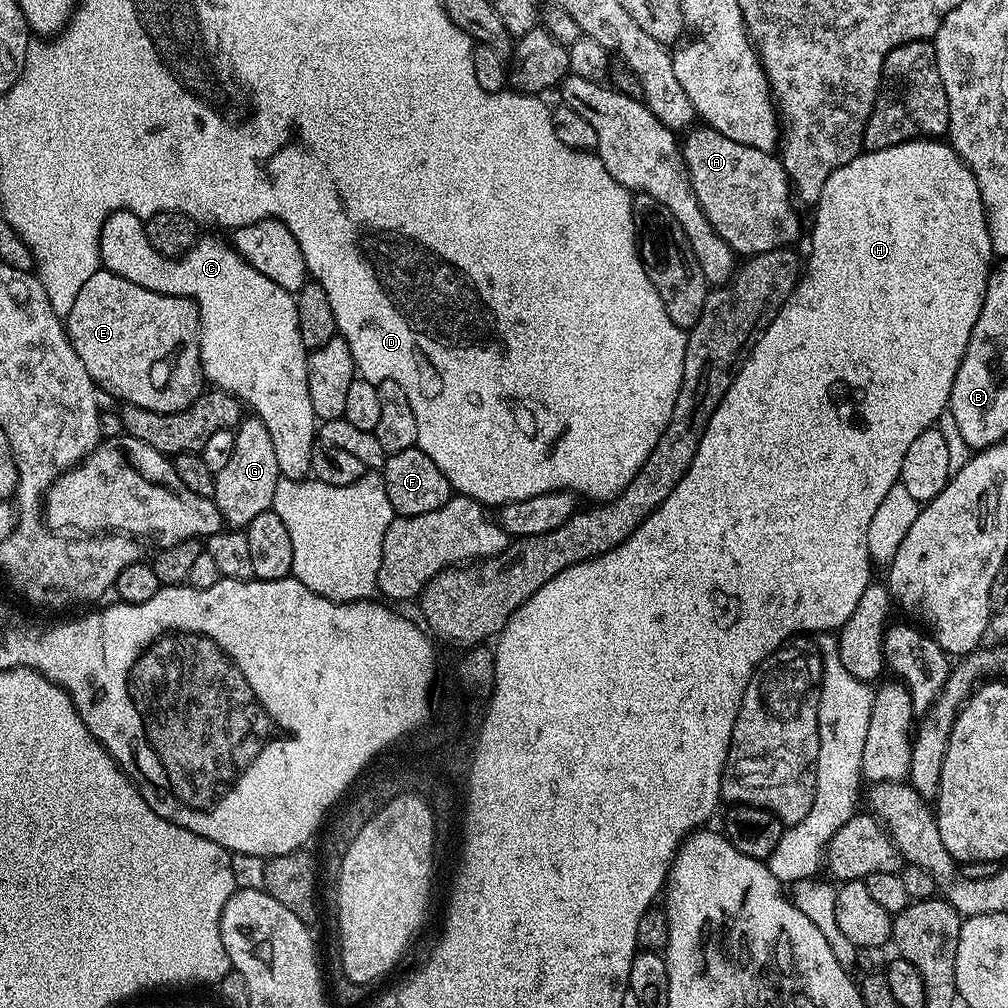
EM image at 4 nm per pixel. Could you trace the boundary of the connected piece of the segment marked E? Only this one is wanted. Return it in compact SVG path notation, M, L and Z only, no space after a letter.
M101 270L90 274L82 290L78 290L78 299L66 317L66 331L92 381L103 391L105 388L110 395L117 396L117 401L159 413L181 412L199 398L205 387L204 371L200 369L200 312L184 296L155 292Z

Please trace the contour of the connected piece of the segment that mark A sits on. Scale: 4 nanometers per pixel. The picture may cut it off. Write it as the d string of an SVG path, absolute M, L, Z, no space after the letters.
M693 126L683 133L682 155L684 157L684 169L688 172L688 181L692 187L692 193L694 193L698 198L698 202L702 206L702 210L706 214L706 218L710 222L712 229L716 231L717 236L723 238L723 240L732 247L733 253L747 258L762 254L766 250L787 248L795 245L795 240L800 236L800 220L796 217L795 210L792 209L792 204L794 205L794 189L788 182L788 175L784 169L784 164L780 161L779 155L770 152L763 152L762 150L754 150L754 146L742 146L738 142L734 142L730 138L726 138L718 130L714 130L707 126Z

